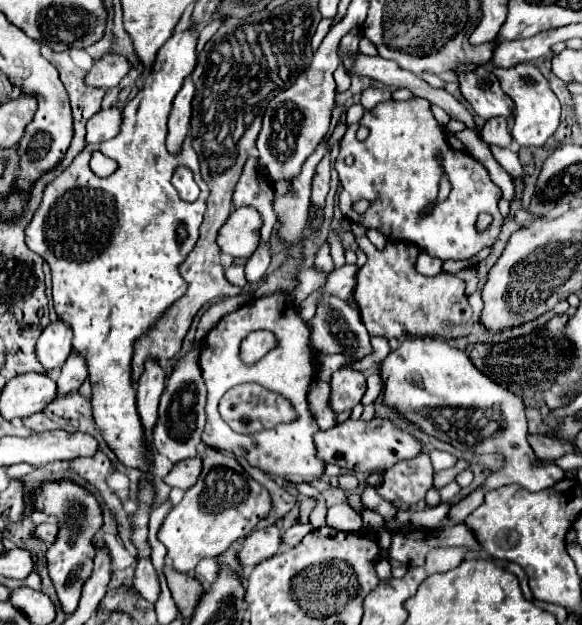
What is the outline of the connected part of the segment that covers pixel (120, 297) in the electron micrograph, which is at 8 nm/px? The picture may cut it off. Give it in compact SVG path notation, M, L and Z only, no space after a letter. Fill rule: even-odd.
M190 28L166 40L166 44L158 50L158 56L152 64L152 72L144 80L144 86L122 110L120 134L108 142L86 144L86 148L72 160L72 164L60 176L46 184L42 202L24 230L28 248L40 254L52 268L52 298L56 314L72 326L72 346L86 358L86 364L90 368L88 378L92 384L94 422L116 458L126 468L138 468L140 472L150 470L152 450L146 444L146 434L136 412L136 388L130 372L132 344L138 336L148 332L148 328L162 316L168 306L172 306L172 302L176 302L186 292L186 282L180 276L178 266L184 262L184 258L198 240L198 228L202 224L208 198L208 186L200 176L198 154L190 146L190 136L186 138L184 148L178 156L168 154L164 146L166 120L170 114L172 100L178 94L184 78L190 76L196 66L196 40L198 30ZM94 150L100 150L118 162L118 170L112 176L98 178L92 174L92 170L88 168L88 160ZM178 164L186 164L186 168L194 172L194 180L202 190L196 202L182 200L172 184L174 168L178 168ZM180 224L186 226L186 240L178 240Z

